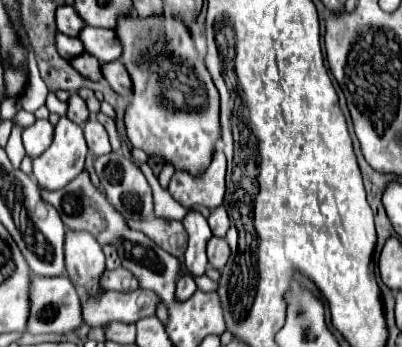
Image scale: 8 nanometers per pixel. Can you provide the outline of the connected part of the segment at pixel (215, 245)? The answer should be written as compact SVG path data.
M211 237L211 241L207 243L207 257L209 257L209 263L221 271L223 265L227 263L229 259L229 245L225 239L219 239L219 237Z

